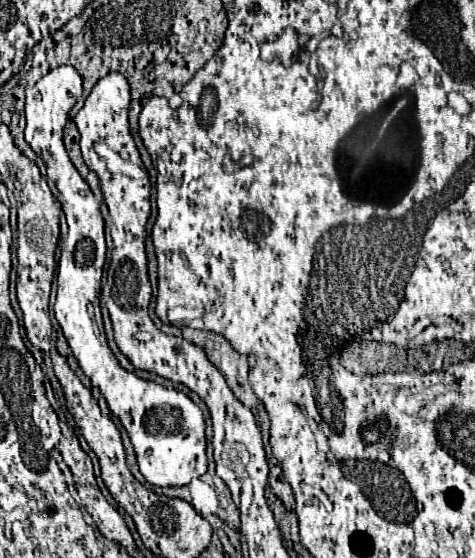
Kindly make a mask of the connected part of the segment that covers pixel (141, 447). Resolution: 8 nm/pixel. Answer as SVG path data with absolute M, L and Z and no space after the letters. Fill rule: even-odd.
M59 66L49 70L49 74L29 88L25 100L25 140L33 152L45 160L47 176L59 190L59 202L69 224L69 234L61 246L61 260L57 268L59 290L53 306L55 318L63 328L79 368L91 378L91 382L99 384L109 410L127 430L145 480L153 486L185 486L193 478L207 472L205 420L199 406L195 406L191 398L179 390L163 388L151 380L143 380L133 372L127 372L117 362L105 340L99 301L105 264L104 220L99 212L99 202L95 200L89 184L75 170L63 146L63 126L81 92L81 76L77 70L73 66ZM89 308L94 308L94 318Z

